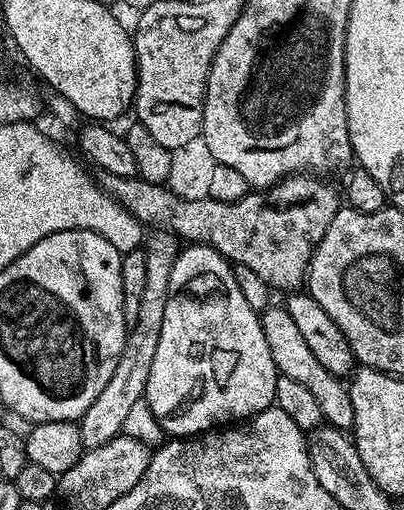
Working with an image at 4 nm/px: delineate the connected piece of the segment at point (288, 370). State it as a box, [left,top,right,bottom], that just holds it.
[260,309,355,432]

